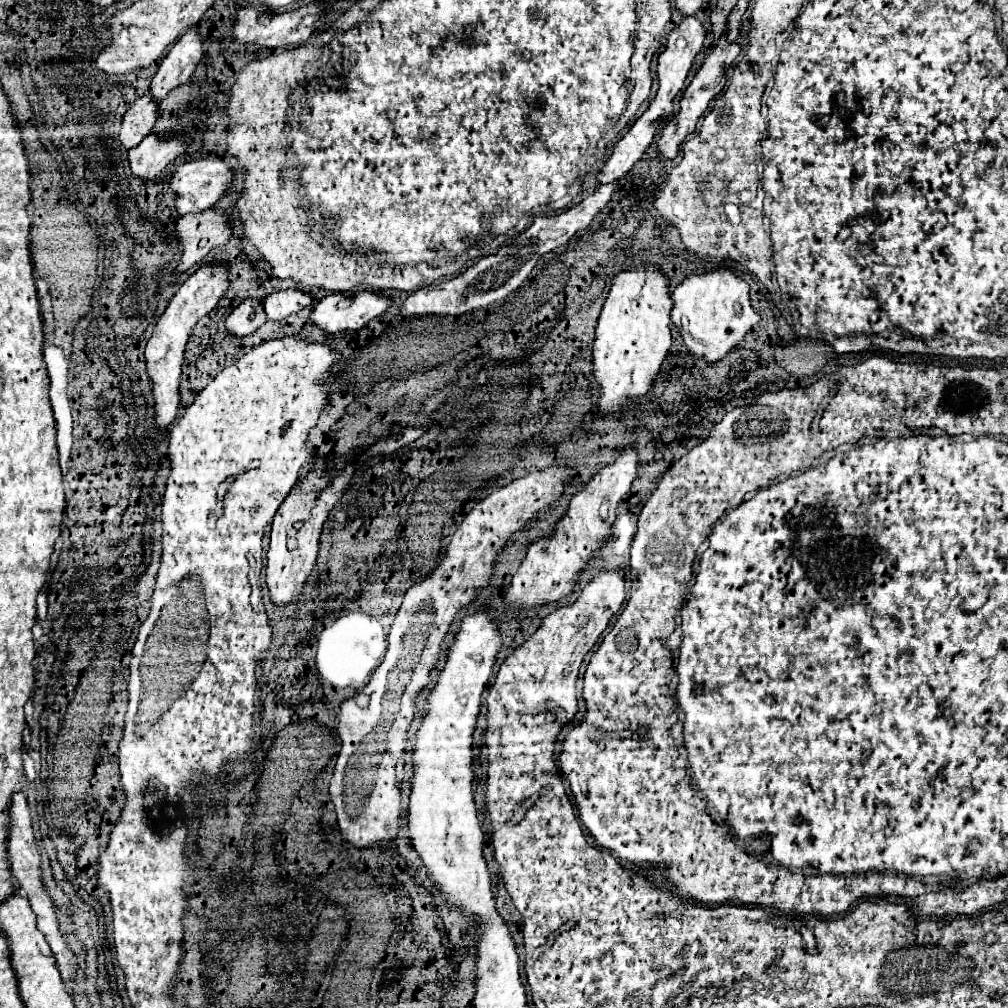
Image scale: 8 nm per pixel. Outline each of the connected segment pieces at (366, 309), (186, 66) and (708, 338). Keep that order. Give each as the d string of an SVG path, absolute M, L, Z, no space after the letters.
M358 292L358 294L328 294L314 304L312 322L330 332L360 330L372 318L384 314L392 306L392 298L380 292Z
M192 28L174 42L170 52L162 60L154 80L150 84L150 94L160 100L176 86L186 84L190 80L190 76L194 74L202 54L204 52L202 52L200 32L198 32L198 28Z
M718 268L706 274L690 274L680 286L672 292L674 308L672 322L680 330L684 344L698 358L704 358L708 364L724 358L732 348L742 342L744 334L752 324L760 322L760 316L750 306L750 286L726 268Z

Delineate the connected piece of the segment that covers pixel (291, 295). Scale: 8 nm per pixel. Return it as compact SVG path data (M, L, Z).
M298 288L280 290L270 294L264 300L264 310L270 320L282 320L294 312L300 312L302 308L310 306L314 302L314 296L310 292L302 292Z

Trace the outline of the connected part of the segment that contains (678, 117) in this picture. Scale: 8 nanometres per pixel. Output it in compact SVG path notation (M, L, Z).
M728 32L722 34L722 38L718 40L718 44L714 48L714 52L704 60L702 68L696 72L694 80L684 90L682 100L680 100L680 112L676 112L674 118L660 132L660 140L658 140L658 156L660 156L660 160L674 160L678 156L680 142L684 142L686 136L690 136L696 130L696 124L698 124L700 116L706 112L710 100L724 88L724 84L726 84L726 70L728 70L728 66L734 64L736 56L740 54L740 48L742 46L738 42L730 42L728 40Z

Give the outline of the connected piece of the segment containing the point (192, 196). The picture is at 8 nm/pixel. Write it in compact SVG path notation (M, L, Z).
M196 158L184 162L182 166L178 166L178 170L170 180L170 186L176 192L176 214L184 216L190 212L202 212L212 208L228 192L228 188L232 186L232 178L234 178L234 170L222 160Z

